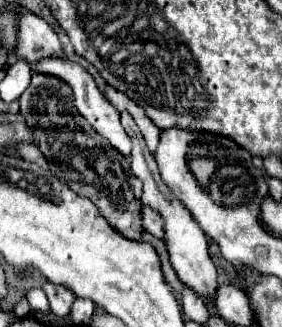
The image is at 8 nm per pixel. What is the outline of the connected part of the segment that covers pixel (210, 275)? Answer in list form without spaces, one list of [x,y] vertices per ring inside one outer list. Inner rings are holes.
[[[121,114],[121,124],[127,132],[127,136],[131,138],[133,142],[133,152],[131,152],[131,170],[133,174],[143,182],[143,198],[141,202],[153,210],[157,210],[163,220],[165,220],[165,244],[167,244],[167,250],[169,250],[169,256],[171,256],[171,266],[175,268],[179,280],[191,288],[197,296],[201,298],[207,298],[207,300],[213,300],[215,294],[217,294],[217,268],[213,264],[213,260],[209,258],[209,252],[207,252],[207,240],[205,240],[205,234],[203,230],[195,224],[195,220],[191,218],[189,210],[185,206],[181,206],[181,200],[169,190],[169,186],[161,180],[159,176],[159,170],[157,170],[157,162],[153,158],[153,154],[147,152],[147,146],[145,146],[145,140],[135,124],[135,120],[131,118],[131,114]]]

